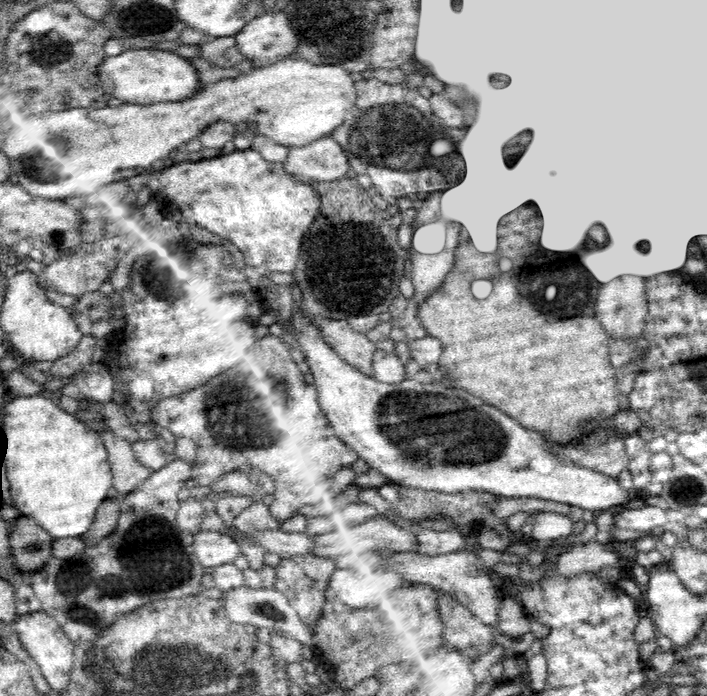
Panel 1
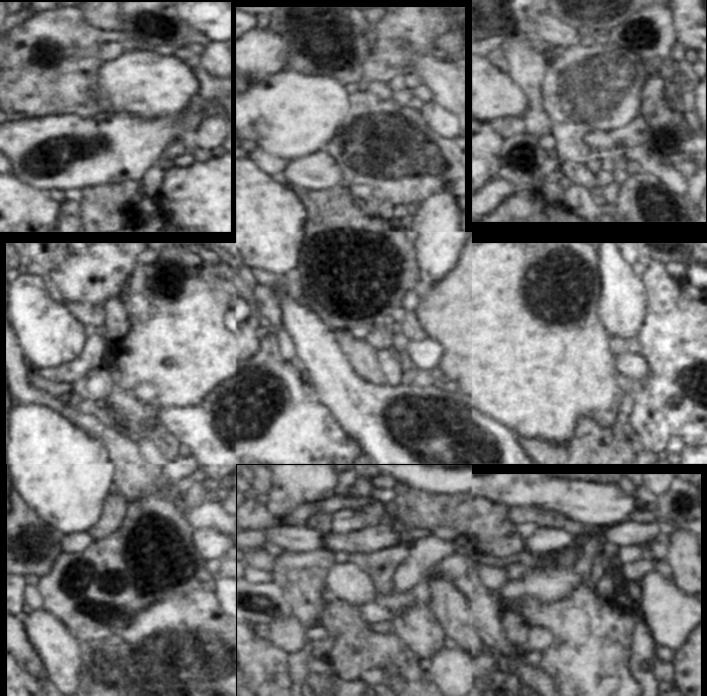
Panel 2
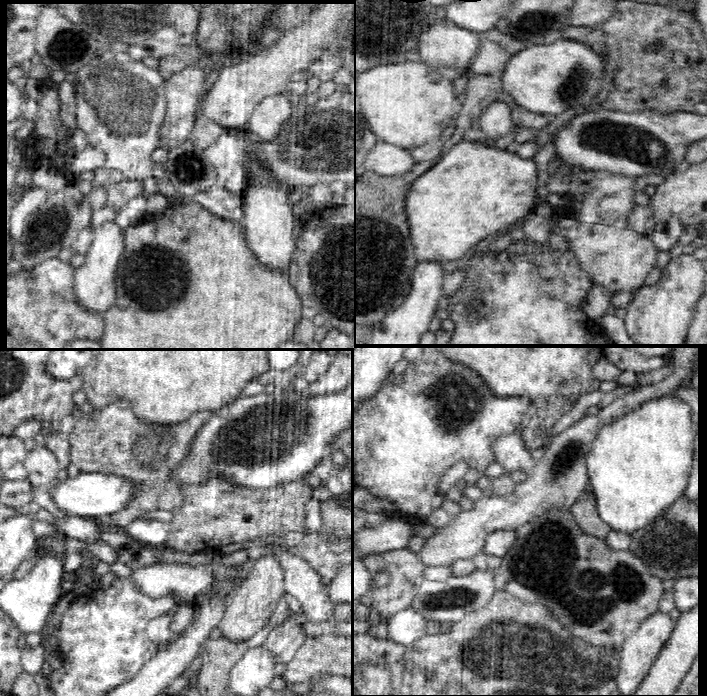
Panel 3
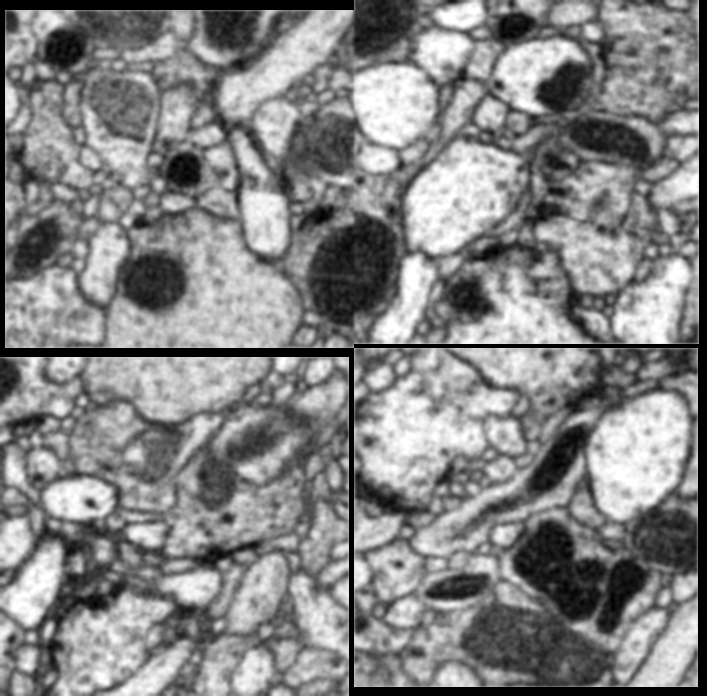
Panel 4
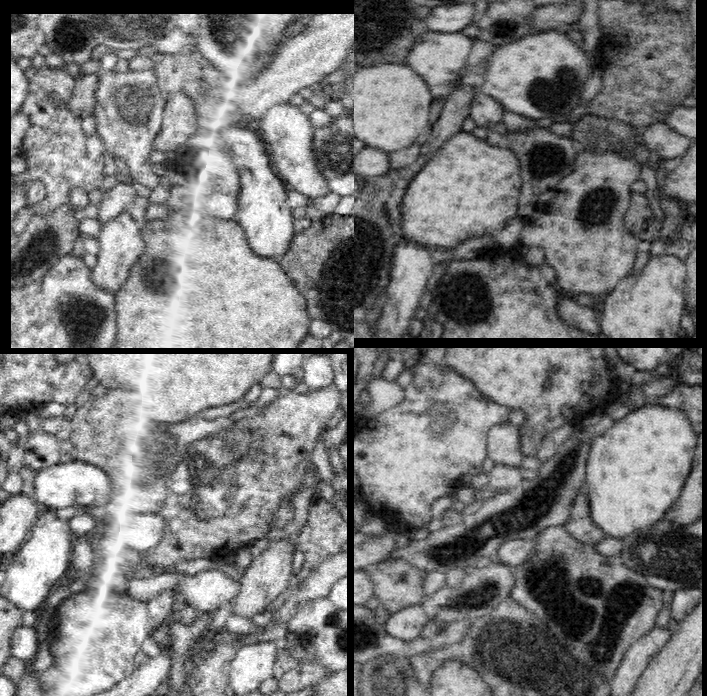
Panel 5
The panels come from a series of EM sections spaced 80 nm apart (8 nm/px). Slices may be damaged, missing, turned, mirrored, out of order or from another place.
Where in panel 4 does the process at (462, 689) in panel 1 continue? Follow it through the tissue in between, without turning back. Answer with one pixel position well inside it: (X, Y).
(252, 675)

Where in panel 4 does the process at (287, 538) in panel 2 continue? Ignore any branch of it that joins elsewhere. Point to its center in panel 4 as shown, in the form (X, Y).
(367, 532)

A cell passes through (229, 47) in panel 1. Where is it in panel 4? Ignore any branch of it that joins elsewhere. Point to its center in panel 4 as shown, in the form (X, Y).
(484, 52)

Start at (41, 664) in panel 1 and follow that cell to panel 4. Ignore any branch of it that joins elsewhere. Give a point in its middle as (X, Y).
(635, 646)

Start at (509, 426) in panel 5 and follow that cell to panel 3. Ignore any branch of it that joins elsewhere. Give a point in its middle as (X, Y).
(509, 452)

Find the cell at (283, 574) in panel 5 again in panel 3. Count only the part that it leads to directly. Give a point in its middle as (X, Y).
(255, 599)

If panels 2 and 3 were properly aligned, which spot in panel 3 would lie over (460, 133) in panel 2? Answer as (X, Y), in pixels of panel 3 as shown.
(246, 131)

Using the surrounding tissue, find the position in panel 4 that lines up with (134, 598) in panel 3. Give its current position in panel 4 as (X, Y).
(132, 604)

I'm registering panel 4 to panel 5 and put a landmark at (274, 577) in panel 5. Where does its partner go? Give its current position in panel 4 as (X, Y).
(278, 574)

